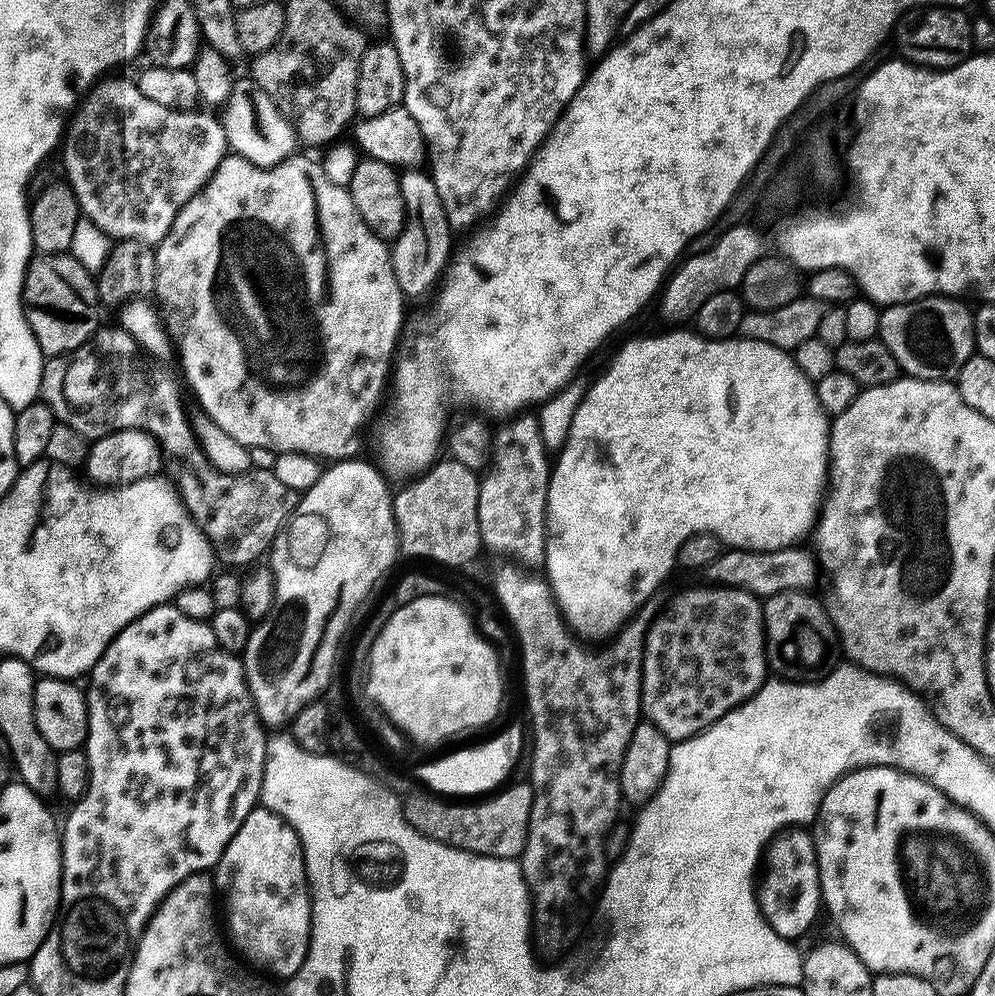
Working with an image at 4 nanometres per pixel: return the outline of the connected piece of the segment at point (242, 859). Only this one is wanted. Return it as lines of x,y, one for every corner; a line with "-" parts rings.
263,806
253,808
216,865
214,884
219,891
220,888
224,891
228,928
237,946
258,967
283,978
294,975
306,958
308,935
312,933
312,898
308,887
308,872
304,869
304,851
294,829
277,812
271,812

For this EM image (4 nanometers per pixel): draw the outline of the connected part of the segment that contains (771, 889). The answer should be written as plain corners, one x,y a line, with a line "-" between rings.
788,830
776,837
766,852
764,881
758,884
758,899
764,921
787,940
795,941
822,912
820,867
816,861
816,841
804,830

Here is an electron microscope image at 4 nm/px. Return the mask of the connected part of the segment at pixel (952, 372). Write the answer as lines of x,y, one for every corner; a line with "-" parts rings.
925,296
922,300
911,300
909,304
889,304
880,314
881,340
894,354
894,358
900,363
901,369
909,377
917,380
942,380
955,381
956,375
962,370
962,366
974,354
974,341
972,338
973,313
968,312
965,301
951,296

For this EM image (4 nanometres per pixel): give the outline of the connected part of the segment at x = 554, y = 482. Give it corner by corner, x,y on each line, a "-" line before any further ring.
695,330
689,332
664,332
661,336
640,336
637,340
628,340
616,352
616,357
608,364
608,369
601,374
595,381
589,383
588,391
584,394
584,401
578,406
578,410
574,414
574,422
570,426
570,434
566,438
564,447
559,449
557,458
550,468
548,478
548,511
546,513
546,555
542,560
543,566
548,567
546,571
546,579
552,585
552,592
556,595
556,600
561,605
561,611
565,614
565,619
585,637
588,636
604,636
600,638
608,638
617,630
624,627
629,620
635,616
636,612
642,605
649,603
653,598
652,595
660,588
660,583
671,574
672,568
677,567
676,555
682,546
682,542
686,542
686,538
690,538
696,532
712,532
725,545
731,546
733,549
748,548
752,552
773,552
779,548
793,547
804,535
809,535
813,529
814,523
818,518
818,505
822,500
822,493
826,488
826,481
830,476
830,461
828,458
828,434
830,431
830,417
822,410
822,406
816,397
816,385
813,381
806,378
806,374
802,374
802,370
798,370
798,366
792,361
789,353
783,352
781,348
770,346
766,342
758,342
747,338
729,338
727,340
709,340
707,336
701,336

